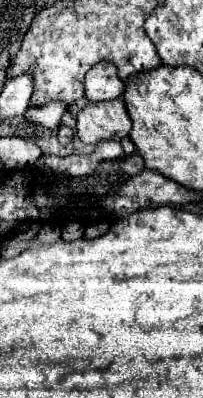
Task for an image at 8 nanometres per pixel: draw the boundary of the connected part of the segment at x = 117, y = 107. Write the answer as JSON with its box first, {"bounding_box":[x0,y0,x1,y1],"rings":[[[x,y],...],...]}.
{"bounding_box":[76,98,132,144],"rings":[[[122,98],[112,100],[112,102],[88,102],[76,116],[76,136],[84,142],[84,144],[98,144],[100,140],[122,140],[124,136],[128,136],[132,122],[128,120],[128,112],[124,108]]]}

